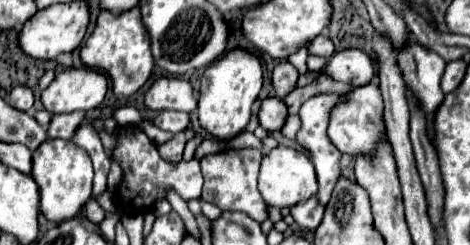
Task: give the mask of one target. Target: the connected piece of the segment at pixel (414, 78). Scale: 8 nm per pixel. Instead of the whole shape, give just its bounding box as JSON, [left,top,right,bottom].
[402,38,446,120]

